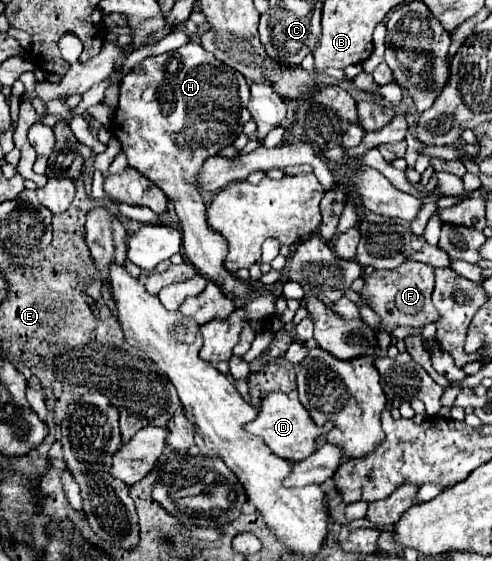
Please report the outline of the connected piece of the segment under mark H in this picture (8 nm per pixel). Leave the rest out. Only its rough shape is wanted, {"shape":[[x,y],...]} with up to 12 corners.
{"shape":[[199,42],[149,56],[113,114],[129,166],[175,204],[187,260],[225,294],[199,174],[251,118]]}

